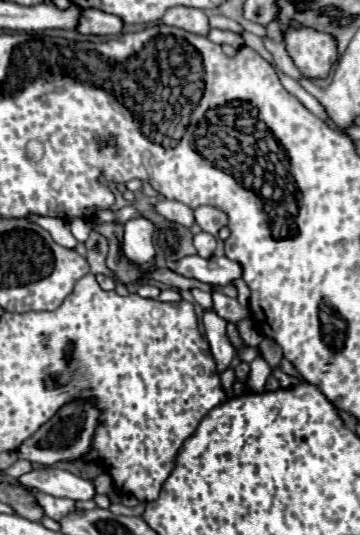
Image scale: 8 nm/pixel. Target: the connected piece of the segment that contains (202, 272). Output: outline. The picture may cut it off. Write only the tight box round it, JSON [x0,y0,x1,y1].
[166,255,242,287]

